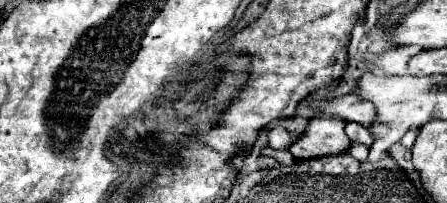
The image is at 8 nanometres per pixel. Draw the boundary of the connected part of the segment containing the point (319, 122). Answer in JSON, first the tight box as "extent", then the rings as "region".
{"extent":[291,117,351,159],"region":[[[317,117],[307,125],[307,133],[291,145],[291,153],[297,159],[317,159],[331,153],[349,151],[351,139],[345,135],[345,121],[339,117]]]}

